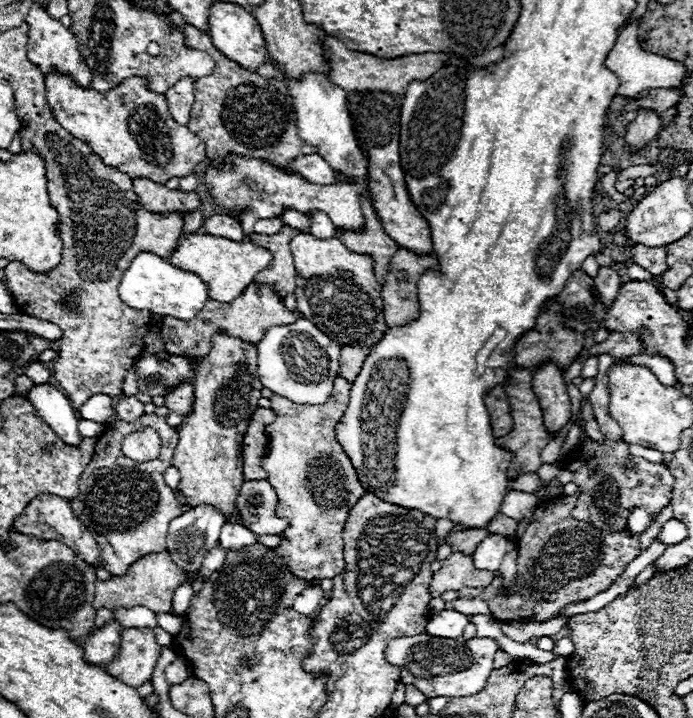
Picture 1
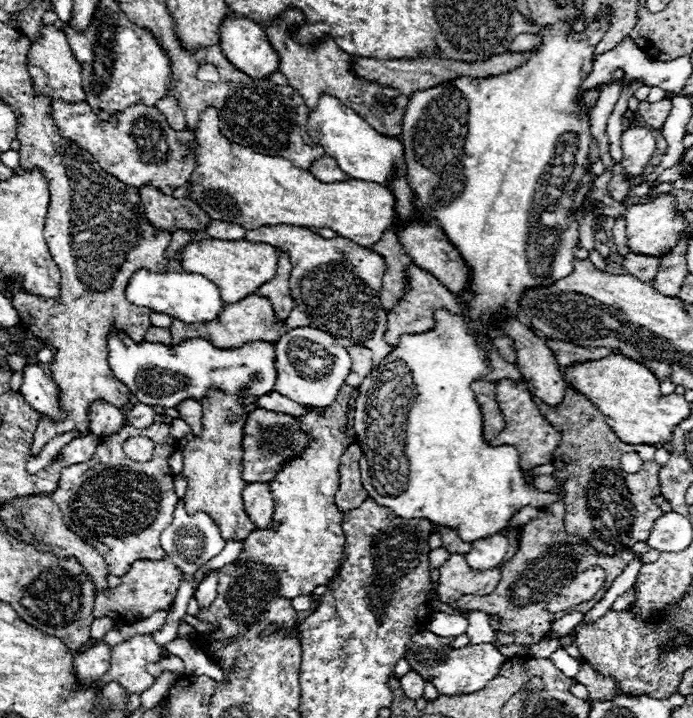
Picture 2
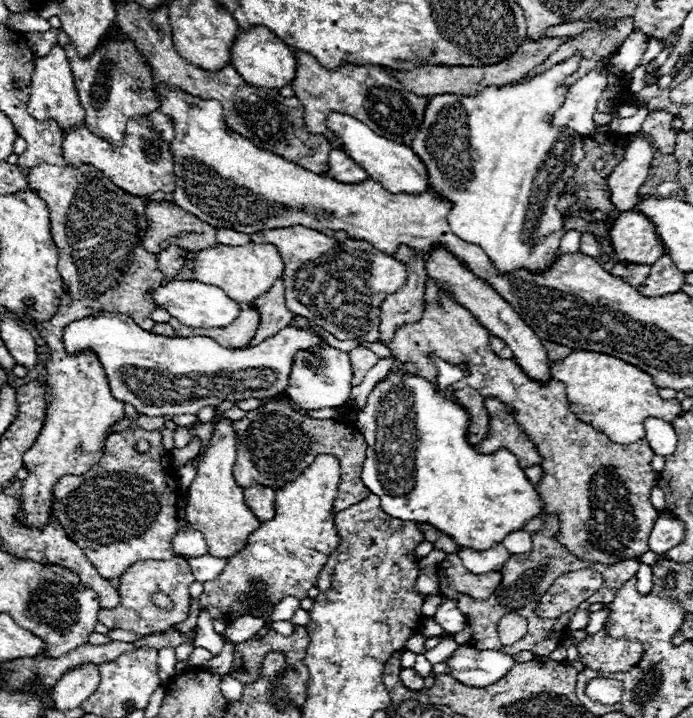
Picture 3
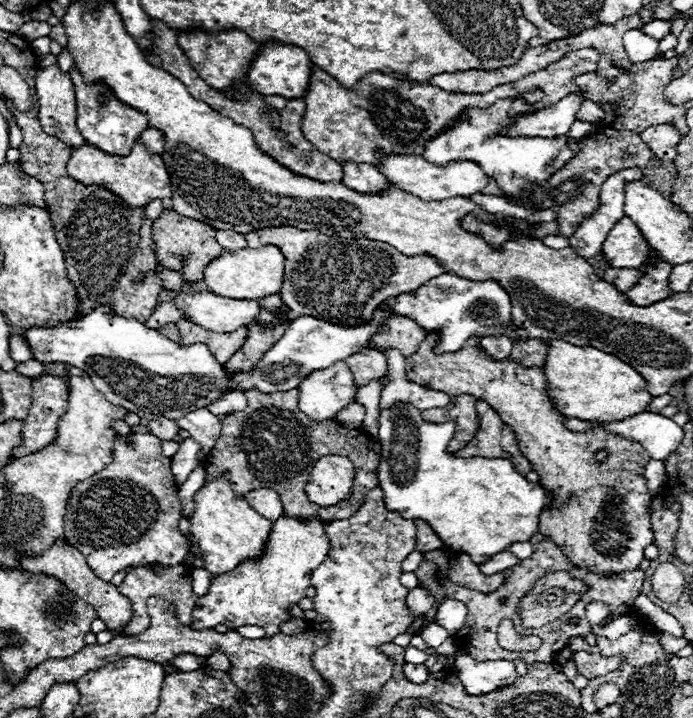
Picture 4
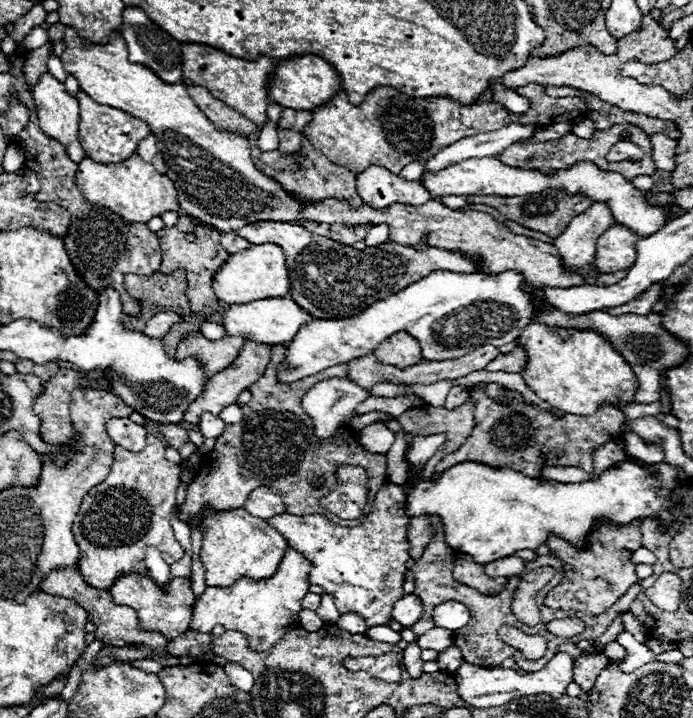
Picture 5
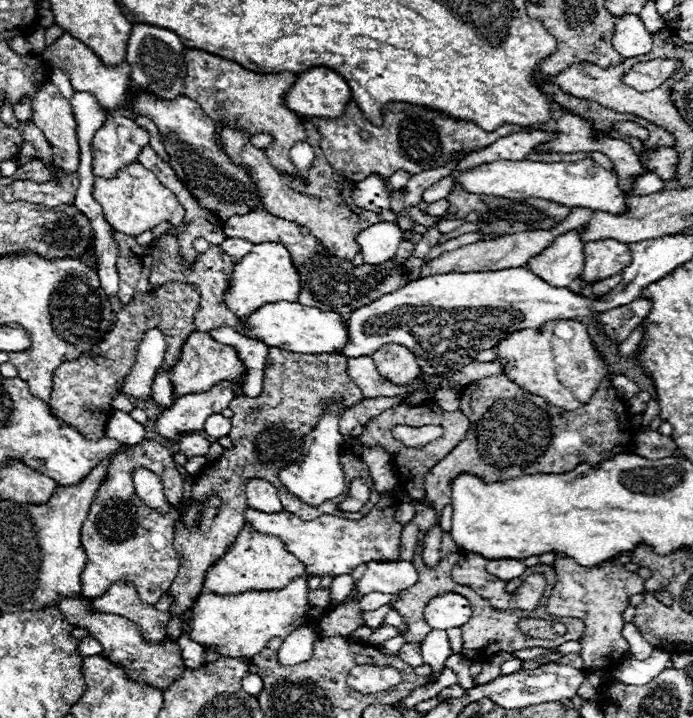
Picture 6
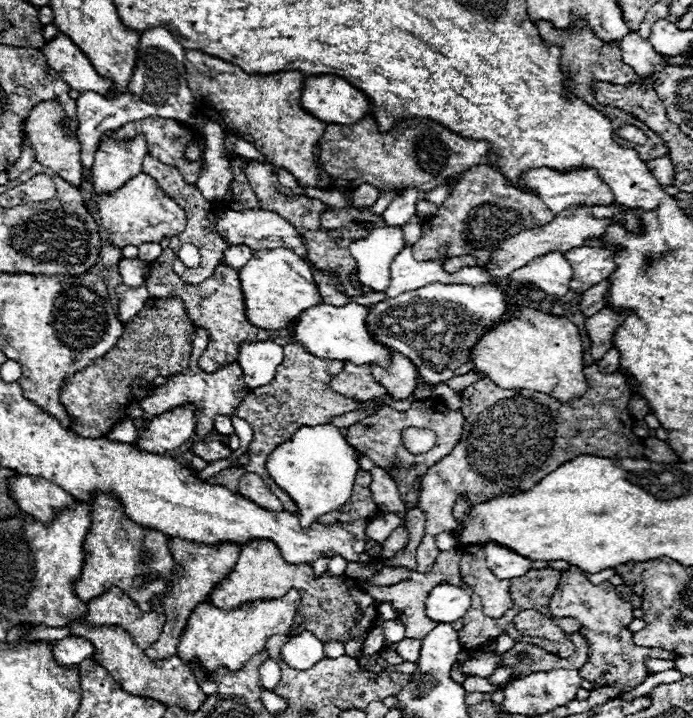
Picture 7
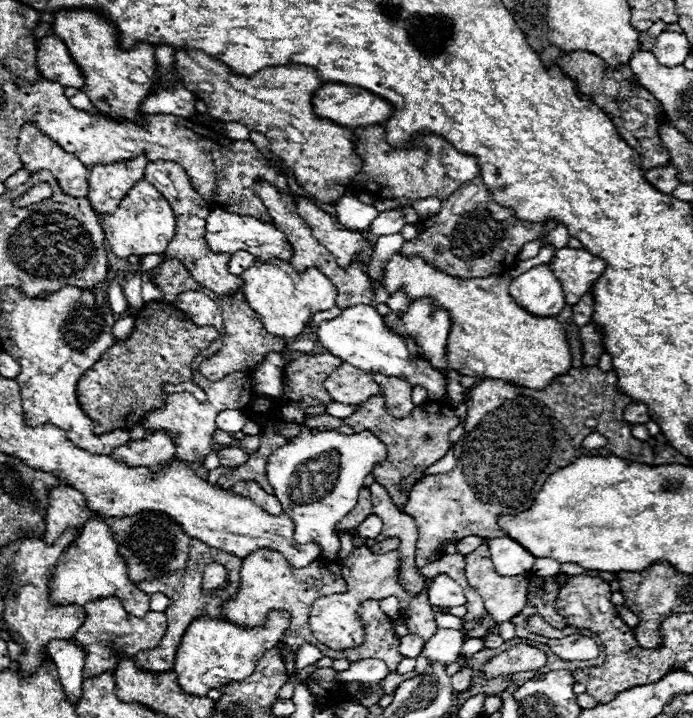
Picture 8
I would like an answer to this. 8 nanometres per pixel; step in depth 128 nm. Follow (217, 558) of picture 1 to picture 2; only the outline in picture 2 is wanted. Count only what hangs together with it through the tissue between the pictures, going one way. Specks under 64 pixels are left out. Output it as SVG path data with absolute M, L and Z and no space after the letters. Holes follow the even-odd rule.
M212 572L204 582L198 584L198 592L196 592L196 600L200 610L208 608L208 604L212 604L212 600L216 598L216 586L218 586L218 572Z

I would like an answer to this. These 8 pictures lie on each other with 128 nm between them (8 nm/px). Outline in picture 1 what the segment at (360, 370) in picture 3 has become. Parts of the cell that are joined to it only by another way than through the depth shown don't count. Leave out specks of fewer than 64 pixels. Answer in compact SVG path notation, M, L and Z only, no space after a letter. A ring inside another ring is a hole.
M344 348L340 352L340 376L354 382L368 356L368 348Z

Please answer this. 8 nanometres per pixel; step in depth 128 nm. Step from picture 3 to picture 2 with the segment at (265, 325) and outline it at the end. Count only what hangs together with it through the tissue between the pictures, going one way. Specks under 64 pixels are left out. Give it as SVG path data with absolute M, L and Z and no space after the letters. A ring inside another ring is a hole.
M278 250L278 270L276 270L276 276L256 290L258 296L264 296L264 298L270 300L270 304L274 308L274 316L276 316L278 322L284 322L288 318L290 310L294 308L294 300L290 296L290 286L288 286L290 270L292 270L292 264L290 264L288 254Z

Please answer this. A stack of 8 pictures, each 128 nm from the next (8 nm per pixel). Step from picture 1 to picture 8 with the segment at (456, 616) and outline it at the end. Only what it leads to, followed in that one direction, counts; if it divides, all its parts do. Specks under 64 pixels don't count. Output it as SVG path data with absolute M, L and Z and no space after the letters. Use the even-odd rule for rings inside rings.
M440 574L428 586L428 600L432 606L440 606L444 610L466 604L466 596L462 586L458 586L448 574Z

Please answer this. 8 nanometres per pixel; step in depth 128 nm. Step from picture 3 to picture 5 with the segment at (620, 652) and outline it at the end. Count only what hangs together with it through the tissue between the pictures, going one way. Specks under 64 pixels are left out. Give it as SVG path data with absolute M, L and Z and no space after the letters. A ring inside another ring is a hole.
M604 654L580 656L580 658L576 658L574 664L576 664L576 668L574 668L574 682L582 688L582 692L588 694L592 690L592 684L596 682L596 676L608 664L608 658Z

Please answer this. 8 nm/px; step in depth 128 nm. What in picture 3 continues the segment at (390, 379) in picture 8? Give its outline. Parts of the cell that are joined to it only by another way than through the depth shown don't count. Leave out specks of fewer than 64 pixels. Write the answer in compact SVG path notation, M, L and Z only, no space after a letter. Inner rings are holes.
M406 246L394 254L394 258L404 260L408 266L408 282L394 294L386 296L380 306L380 342L392 342L396 328L404 324L414 324L424 314L424 290L426 290L426 268L422 256L414 256Z

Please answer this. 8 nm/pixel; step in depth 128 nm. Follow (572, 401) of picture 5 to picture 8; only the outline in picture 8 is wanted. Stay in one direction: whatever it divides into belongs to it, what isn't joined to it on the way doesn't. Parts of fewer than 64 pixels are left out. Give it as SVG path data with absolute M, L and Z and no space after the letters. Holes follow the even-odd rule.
M398 252L388 260L380 284L384 284L384 290L390 296L402 292L408 302L432 296L440 308L452 312L448 366L462 376L506 380L524 384L532 390L542 390L558 374L570 370L570 350L562 324L554 318L536 318L522 310L508 294L508 276L480 280L454 278L418 256L404 256Z

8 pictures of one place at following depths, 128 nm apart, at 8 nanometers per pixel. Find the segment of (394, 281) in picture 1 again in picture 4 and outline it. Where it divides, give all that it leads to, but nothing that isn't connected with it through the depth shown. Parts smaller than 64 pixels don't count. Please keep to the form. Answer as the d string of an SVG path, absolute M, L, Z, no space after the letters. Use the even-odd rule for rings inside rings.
M428 334L414 356L406 358L406 376L410 380L416 380L418 384L428 384L434 390L446 392L450 396L458 394L472 394L476 398L484 398L498 414L500 418L516 432L520 450L524 456L532 462L534 470L542 476L540 484L548 490L556 492L554 506L544 510L540 516L540 534L550 538L554 544L562 548L562 552L576 564L578 568L584 568L592 574L604 574L614 576L620 572L632 572L640 566L644 560L644 548L654 542L652 530L650 530L650 500L646 478L644 478L644 466L648 462L648 452L632 440L614 436L604 432L602 428L588 430L588 432L570 432L562 424L562 414L554 408L552 400L548 398L544 384L546 378L540 368L522 368L514 362L506 360L490 360L484 356L484 352L478 348L478 338L470 338L462 350L450 352L450 354L434 354L434 334ZM598 450L608 450L610 458L604 462L596 462L594 454Z

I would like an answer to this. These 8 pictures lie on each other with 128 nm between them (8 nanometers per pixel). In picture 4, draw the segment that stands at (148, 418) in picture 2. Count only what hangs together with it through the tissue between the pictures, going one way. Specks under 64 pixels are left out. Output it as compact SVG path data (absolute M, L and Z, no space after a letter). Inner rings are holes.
M158 418L154 422L148 422L148 428L160 440L174 440L176 434L180 432L180 428L178 428L176 422L170 422L170 420L164 420L164 418Z

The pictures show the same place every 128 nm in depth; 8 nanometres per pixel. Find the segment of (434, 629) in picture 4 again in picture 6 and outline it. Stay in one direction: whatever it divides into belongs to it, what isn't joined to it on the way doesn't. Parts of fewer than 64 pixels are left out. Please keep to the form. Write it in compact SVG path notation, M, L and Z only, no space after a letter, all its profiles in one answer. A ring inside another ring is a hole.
M446 630L428 632L428 636L422 642L422 656L424 656L424 664L432 668L430 678L438 680L438 676L446 668L444 662L452 656L452 648L450 648L450 640L448 640Z

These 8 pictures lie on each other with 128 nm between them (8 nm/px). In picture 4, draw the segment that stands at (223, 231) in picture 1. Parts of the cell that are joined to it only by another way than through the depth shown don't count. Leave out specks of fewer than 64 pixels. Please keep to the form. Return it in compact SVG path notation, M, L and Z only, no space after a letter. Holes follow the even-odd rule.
M216 232L216 240L224 250L242 250L248 248L246 238L236 232Z

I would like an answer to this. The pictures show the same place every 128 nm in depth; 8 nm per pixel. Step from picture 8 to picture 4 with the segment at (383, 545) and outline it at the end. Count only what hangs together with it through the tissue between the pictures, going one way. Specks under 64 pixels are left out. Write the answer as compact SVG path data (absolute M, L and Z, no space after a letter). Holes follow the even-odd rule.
M414 520L416 524L416 550L418 552L430 552L444 546L444 542L438 538L438 534L430 528L424 520Z

